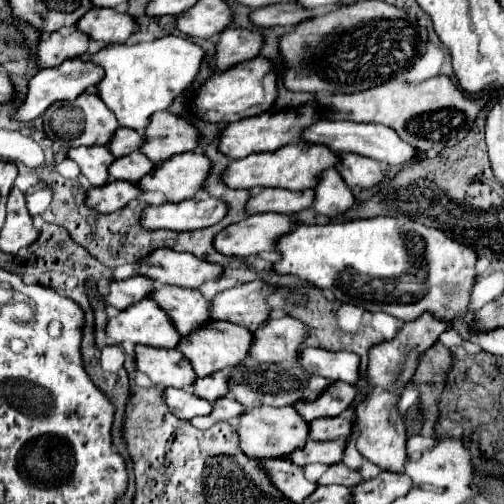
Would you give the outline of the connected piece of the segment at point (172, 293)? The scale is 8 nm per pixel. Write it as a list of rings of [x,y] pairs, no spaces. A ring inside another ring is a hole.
[[[160,286],[152,290],[150,298],[168,314],[168,318],[182,336],[190,334],[190,330],[210,320],[208,300],[204,300],[198,290]]]

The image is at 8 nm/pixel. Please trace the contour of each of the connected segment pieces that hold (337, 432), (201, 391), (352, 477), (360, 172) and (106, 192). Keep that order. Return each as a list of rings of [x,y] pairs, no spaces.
[[[346,414],[334,418],[318,418],[310,422],[310,438],[312,440],[338,440],[352,434],[352,420]]]
[[[214,372],[206,378],[196,378],[190,386],[192,394],[198,394],[200,398],[206,398],[208,402],[214,402],[220,396],[228,394],[228,378],[224,372]]]
[[[334,464],[334,466],[328,466],[328,470],[322,474],[322,478],[318,480],[318,484],[342,484],[342,486],[356,486],[360,482],[360,476],[358,472],[346,468],[344,464]]]
[[[338,152],[336,156],[340,158],[340,162],[334,168],[352,188],[370,188],[384,178],[384,164],[380,164],[378,160],[352,152]]]
[[[108,182],[106,186],[96,186],[86,192],[86,206],[94,208],[100,214],[108,214],[124,208],[130,200],[140,194],[136,184],[130,182]]]

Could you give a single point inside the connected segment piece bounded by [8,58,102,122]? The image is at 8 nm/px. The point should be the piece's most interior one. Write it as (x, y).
(70, 78)

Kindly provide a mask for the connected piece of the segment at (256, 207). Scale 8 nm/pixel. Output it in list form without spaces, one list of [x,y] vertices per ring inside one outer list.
[[[264,188],[254,192],[246,202],[248,214],[262,214],[262,212],[276,212],[276,214],[294,214],[304,208],[310,208],[314,200],[314,190],[292,192],[284,188]]]

